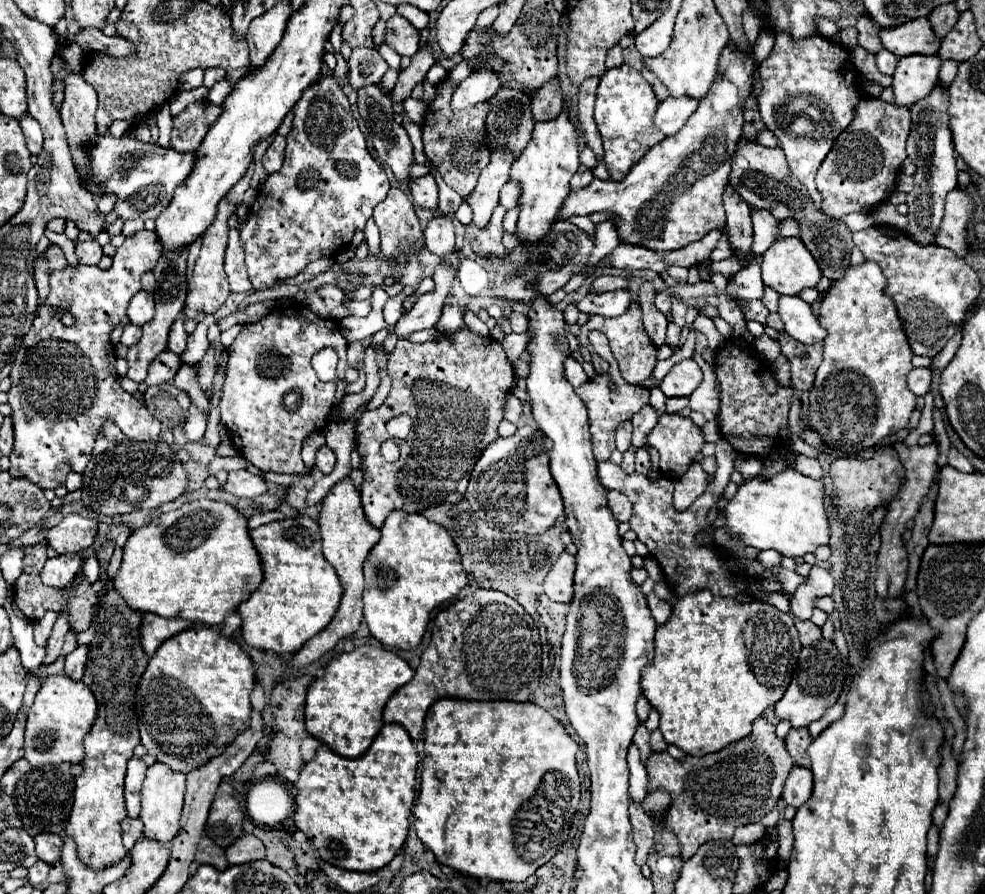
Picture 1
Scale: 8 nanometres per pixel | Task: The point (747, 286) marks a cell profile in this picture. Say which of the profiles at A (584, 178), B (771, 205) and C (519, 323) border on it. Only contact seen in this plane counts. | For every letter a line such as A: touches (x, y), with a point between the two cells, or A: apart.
A: apart
B: apart
C: apart

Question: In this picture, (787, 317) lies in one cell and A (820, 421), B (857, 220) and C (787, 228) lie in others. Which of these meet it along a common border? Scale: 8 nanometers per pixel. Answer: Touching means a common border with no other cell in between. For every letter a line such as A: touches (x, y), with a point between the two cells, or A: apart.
A: touches (822, 326)
B: apart
C: apart

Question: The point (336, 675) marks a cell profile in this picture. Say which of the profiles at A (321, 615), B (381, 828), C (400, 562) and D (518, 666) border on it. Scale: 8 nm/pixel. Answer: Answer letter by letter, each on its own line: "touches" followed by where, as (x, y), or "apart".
A: apart
B: touches (352, 757)
C: touches (386, 646)
D: touches (394, 693)

